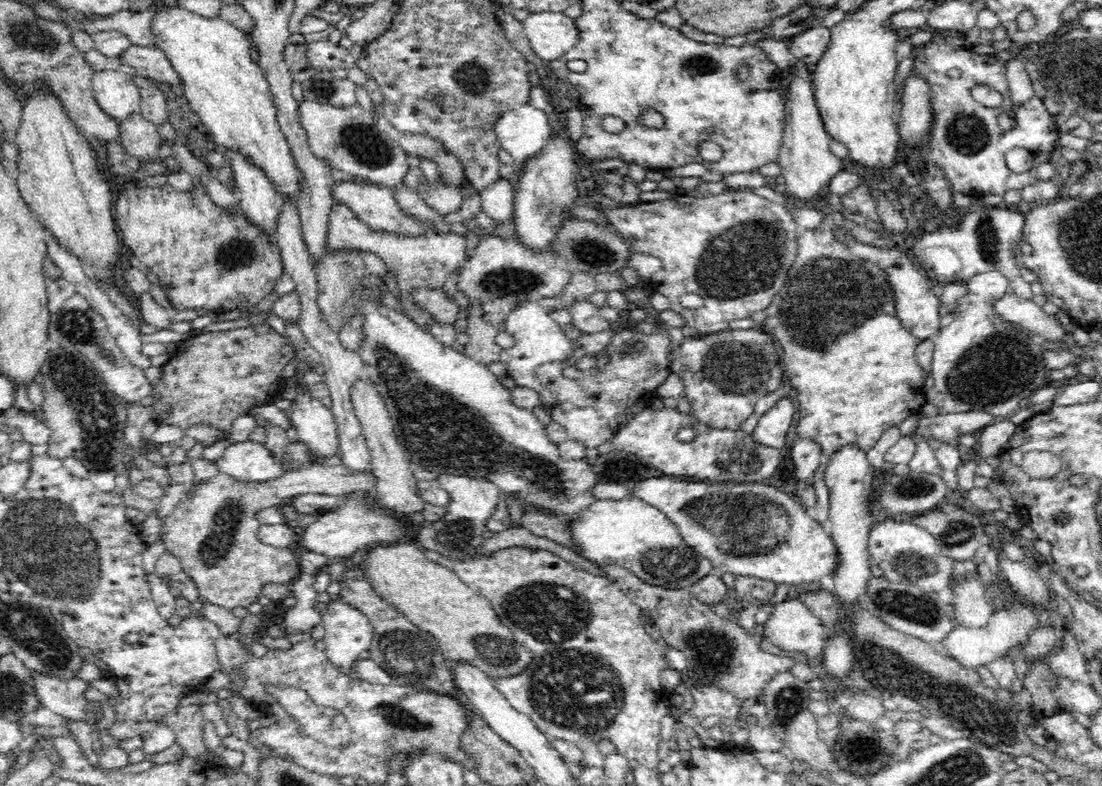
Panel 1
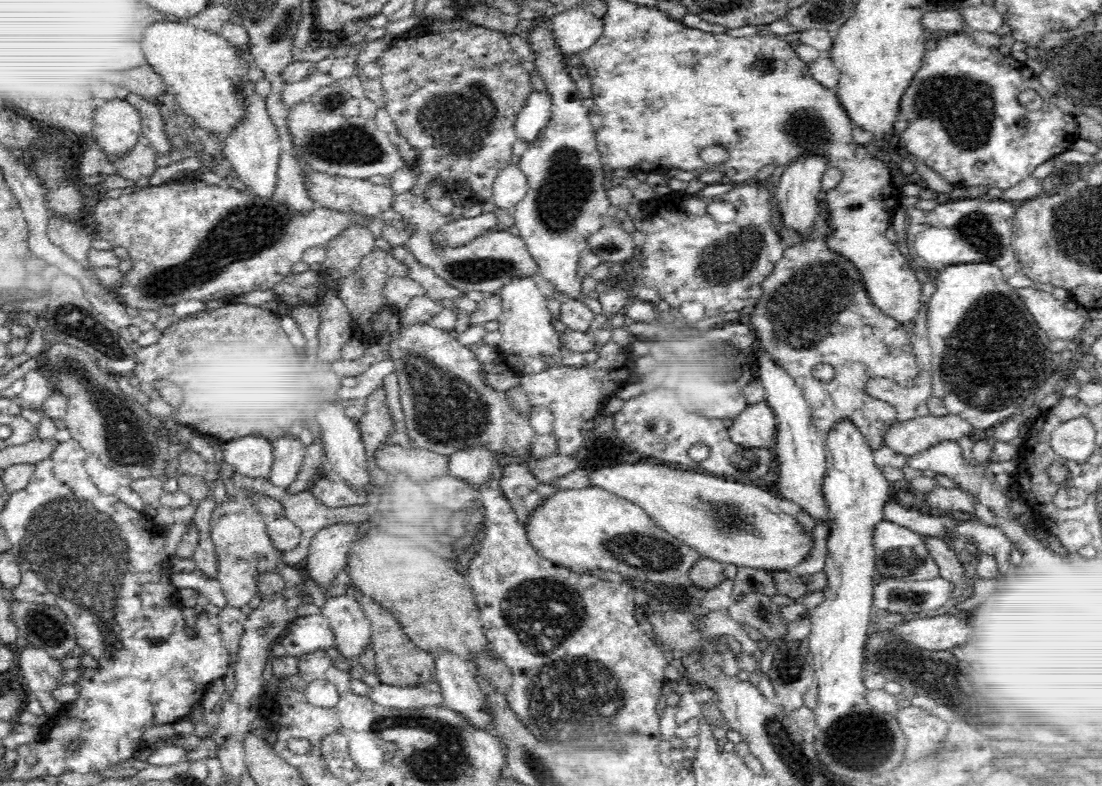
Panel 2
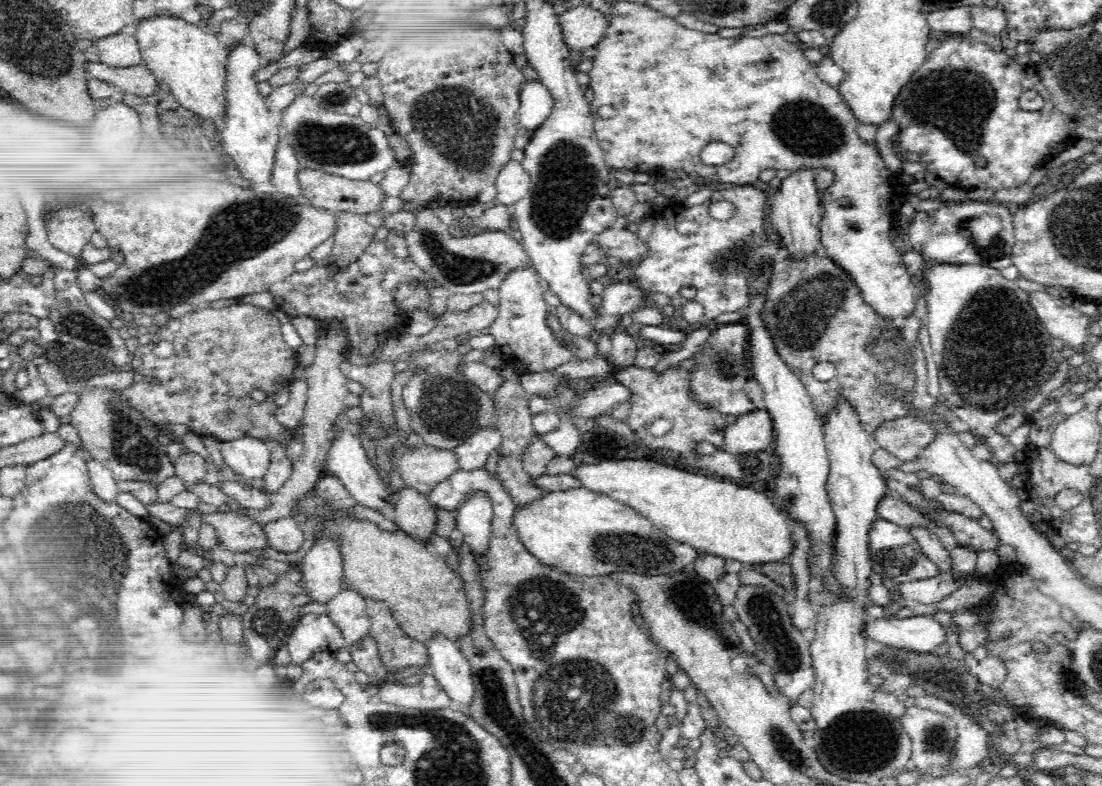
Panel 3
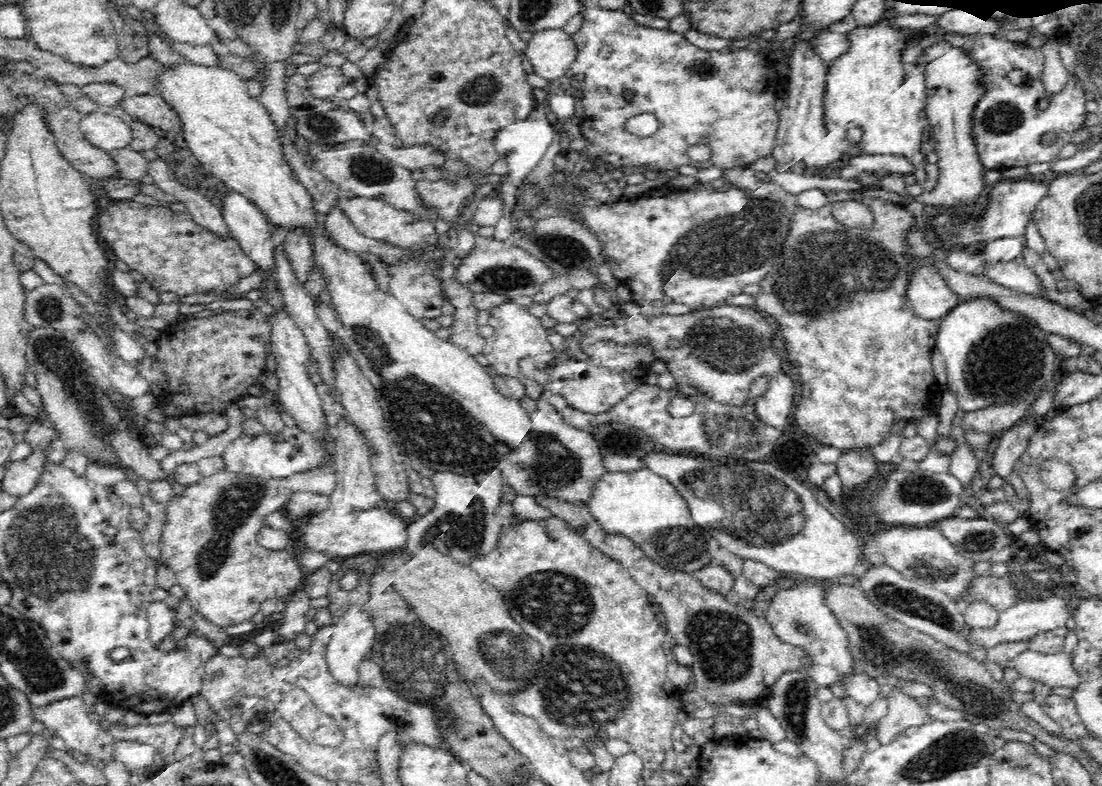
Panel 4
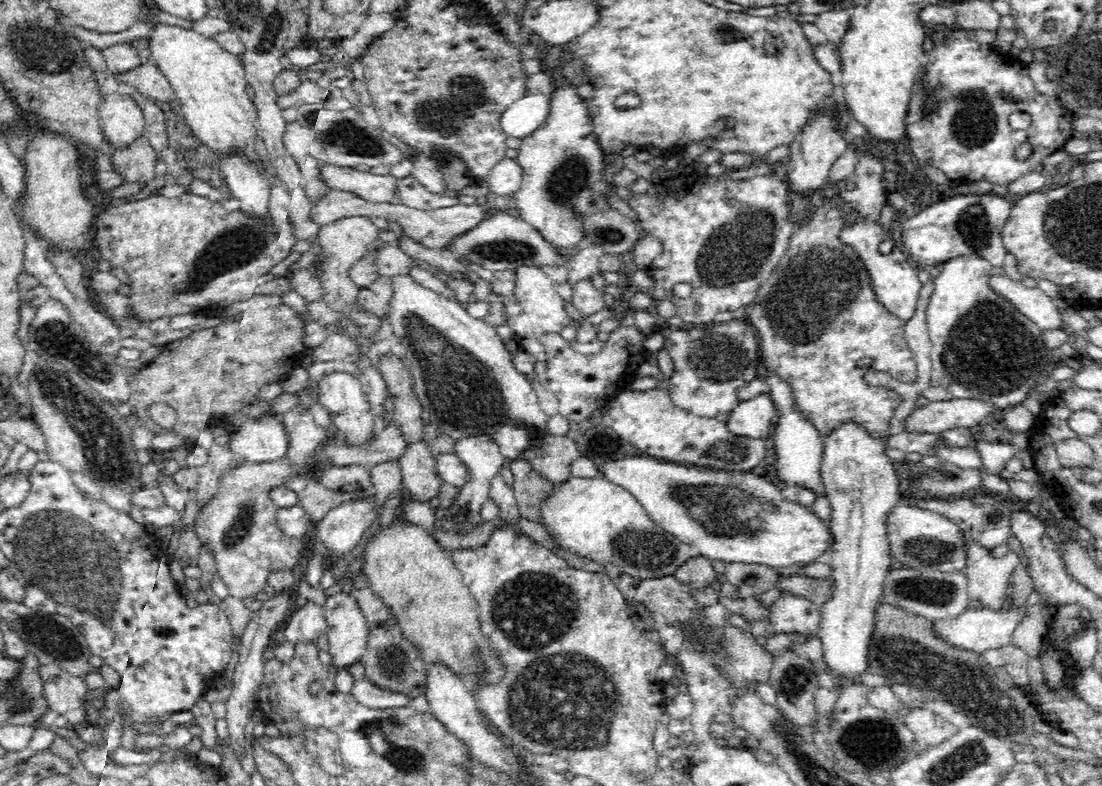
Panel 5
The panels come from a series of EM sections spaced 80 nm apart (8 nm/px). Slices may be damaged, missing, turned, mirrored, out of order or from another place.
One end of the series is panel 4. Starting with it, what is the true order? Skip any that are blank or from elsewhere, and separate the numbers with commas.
4, 1, 5, 2, 3

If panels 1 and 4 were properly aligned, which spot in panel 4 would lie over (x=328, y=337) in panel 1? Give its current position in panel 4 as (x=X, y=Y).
(x=315, y=325)

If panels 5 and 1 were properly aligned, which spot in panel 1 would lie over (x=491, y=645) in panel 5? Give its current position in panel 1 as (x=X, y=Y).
(x=506, y=636)

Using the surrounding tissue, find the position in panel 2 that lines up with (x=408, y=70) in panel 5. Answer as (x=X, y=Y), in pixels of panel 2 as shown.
(x=427, y=72)

